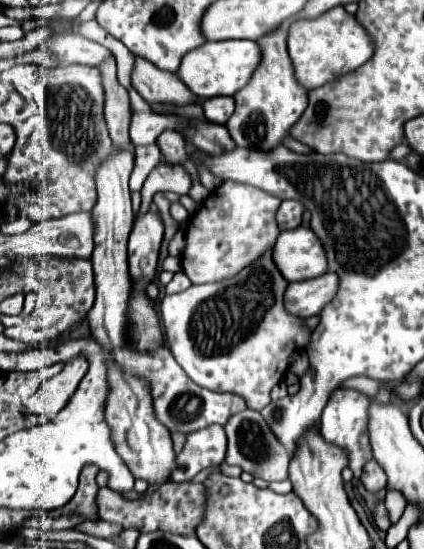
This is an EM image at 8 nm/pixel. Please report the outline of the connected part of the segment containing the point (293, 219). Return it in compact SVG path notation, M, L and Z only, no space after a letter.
M284 200L276 212L276 222L280 230L292 230L302 222L304 206L296 200Z

